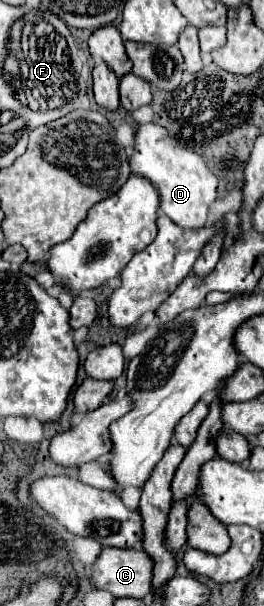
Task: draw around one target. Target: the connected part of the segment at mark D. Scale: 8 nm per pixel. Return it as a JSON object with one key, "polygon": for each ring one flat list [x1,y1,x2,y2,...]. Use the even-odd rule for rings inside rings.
{"polygon":[[140,123,134,133,132,153,130,153,130,171,140,175,152,185,158,187,160,195,160,211,168,215,174,223,182,227,204,227,208,221,208,207,216,199,218,179,206,169,206,163,198,153,190,149,182,149,162,125,156,123]]}

